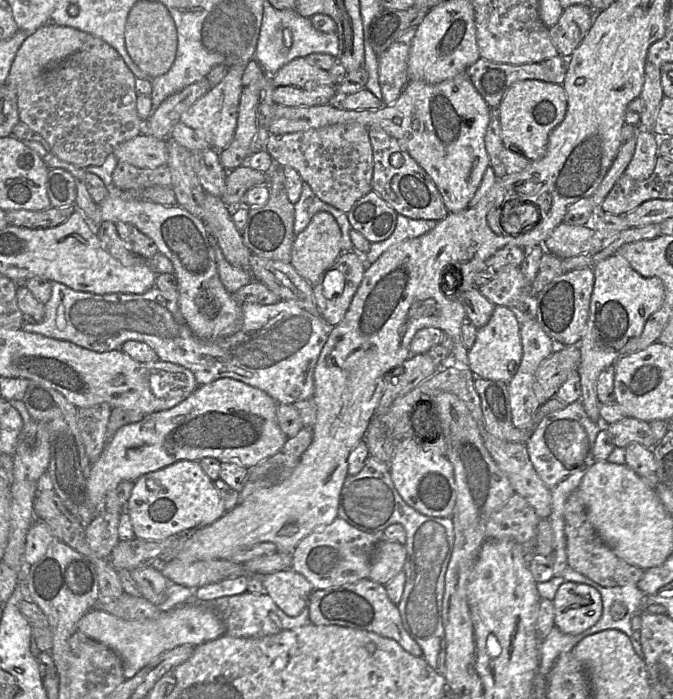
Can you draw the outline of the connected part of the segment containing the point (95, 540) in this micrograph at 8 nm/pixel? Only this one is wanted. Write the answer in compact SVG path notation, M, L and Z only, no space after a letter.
M103 511L85 528L90 548L100 557L108 559L120 541L118 534L121 513Z

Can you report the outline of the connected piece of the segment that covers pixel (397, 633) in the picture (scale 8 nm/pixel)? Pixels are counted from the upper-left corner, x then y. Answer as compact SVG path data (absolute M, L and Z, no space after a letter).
M369 578L354 583L313 589L308 599L308 621L314 625L338 625L365 630L395 640L413 656L422 656L420 646L403 628L397 606L388 598L385 586Z

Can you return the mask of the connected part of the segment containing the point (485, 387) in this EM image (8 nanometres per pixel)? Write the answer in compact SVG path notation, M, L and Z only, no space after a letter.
M476 377L474 387L480 397L486 430L494 437L507 442L526 444L544 416L568 405L556 397L550 398L540 405L526 427L516 428L512 423L506 383Z

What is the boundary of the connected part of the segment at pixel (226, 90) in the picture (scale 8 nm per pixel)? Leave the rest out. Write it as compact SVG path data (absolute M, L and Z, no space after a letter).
M229 67L225 77L204 96L199 98L192 106L180 116L180 121L193 128L217 151L226 148L232 141L238 119L240 104L241 79L246 67Z

